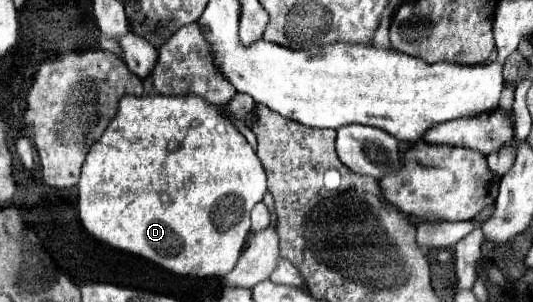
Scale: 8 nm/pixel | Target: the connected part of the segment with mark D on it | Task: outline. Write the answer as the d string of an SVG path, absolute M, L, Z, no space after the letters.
M124 95L118 103L118 111L116 111L114 119L108 123L102 137L94 145L90 145L90 149L86 153L80 183L78 183L78 213L80 213L80 221L86 227L86 231L90 235L94 235L98 241L102 241L114 249L122 249L126 253L144 257L176 275L224 279L238 263L238 257L246 243L246 235L250 231L250 211L256 203L260 203L264 199L264 193L266 193L266 171L264 171L254 147L246 141L246 137L228 119L224 119L216 111L214 105L206 103L202 97L196 97L196 95L182 95L182 97Z

